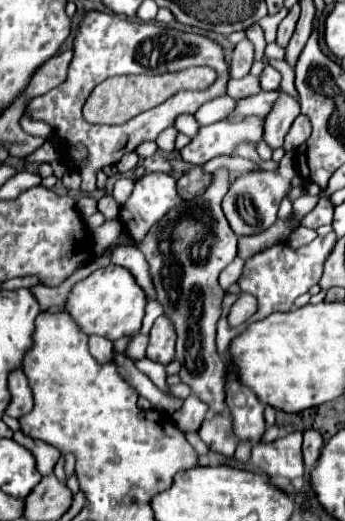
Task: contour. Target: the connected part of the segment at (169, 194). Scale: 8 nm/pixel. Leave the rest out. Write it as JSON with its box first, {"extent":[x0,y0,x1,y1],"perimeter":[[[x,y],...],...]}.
{"extent":[119,173,183,243],"perimeter":[[[147,173],[141,179],[137,179],[135,189],[131,193],[131,197],[121,205],[119,209],[119,219],[123,229],[131,235],[131,239],[135,243],[141,243],[149,231],[149,227],[153,227],[153,223],[161,221],[169,209],[177,207],[183,199],[177,195],[177,179],[169,173]]]}

